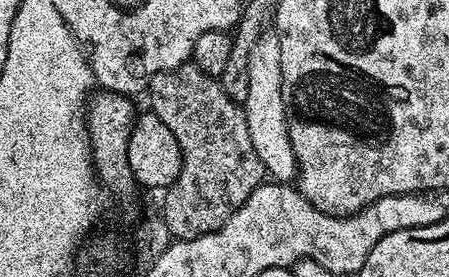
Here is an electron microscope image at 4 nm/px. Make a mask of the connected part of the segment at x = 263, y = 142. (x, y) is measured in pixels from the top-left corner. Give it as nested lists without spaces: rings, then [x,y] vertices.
[[[266,30],[259,42],[255,42],[255,50],[251,50],[250,85],[247,90],[245,117],[247,118],[247,134],[251,134],[251,146],[255,146],[255,154],[259,154],[259,162],[263,162],[266,173],[277,182],[293,182],[297,179],[297,159],[291,146],[291,134],[287,130],[287,114],[283,102],[283,66],[279,62],[279,38],[276,31]]]

